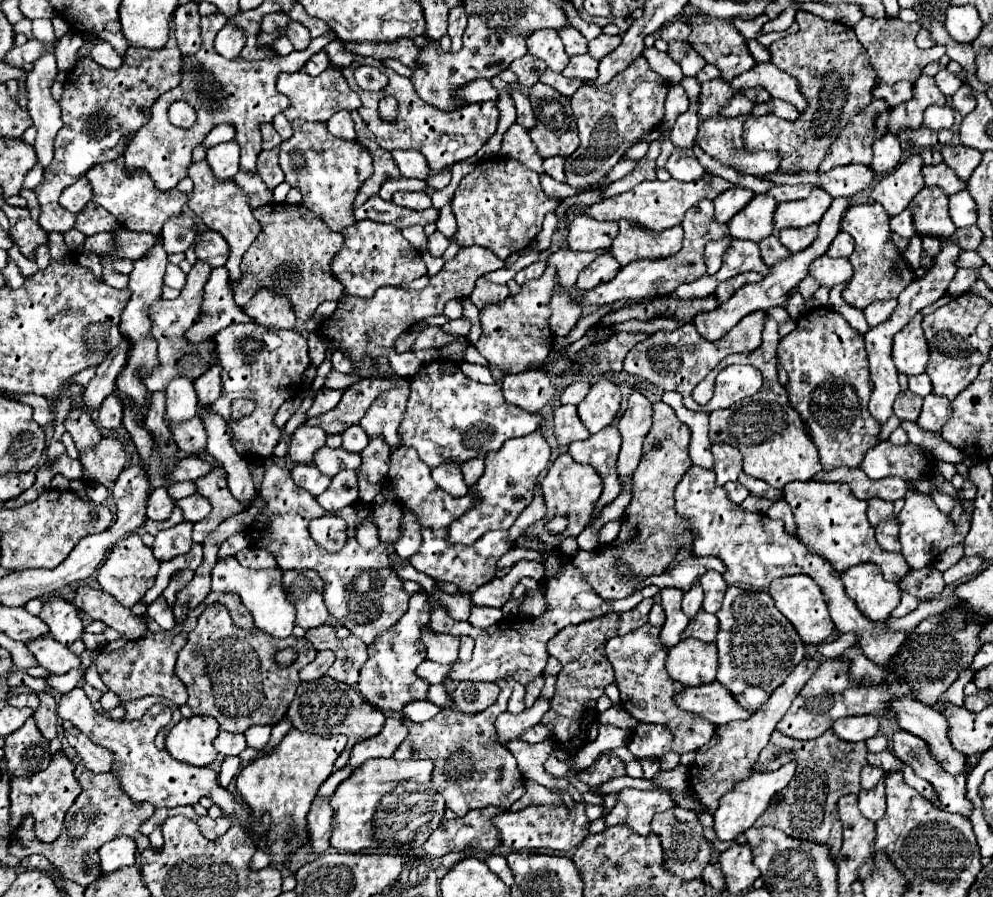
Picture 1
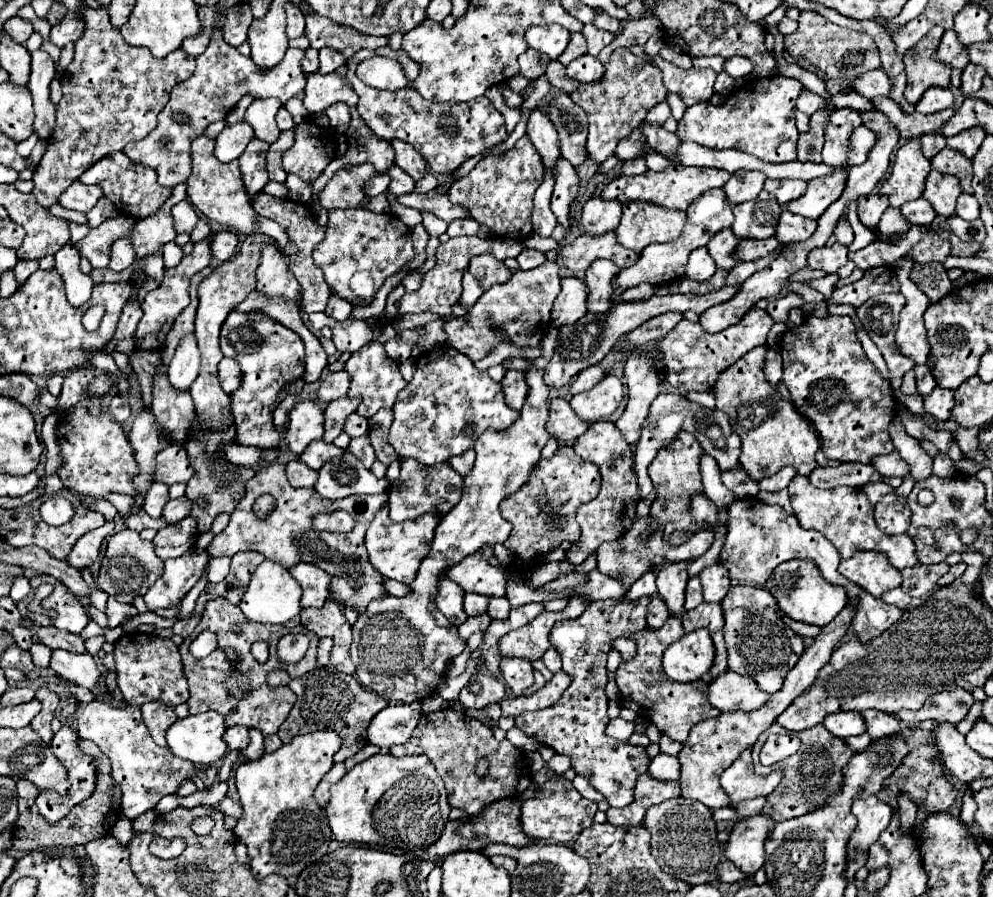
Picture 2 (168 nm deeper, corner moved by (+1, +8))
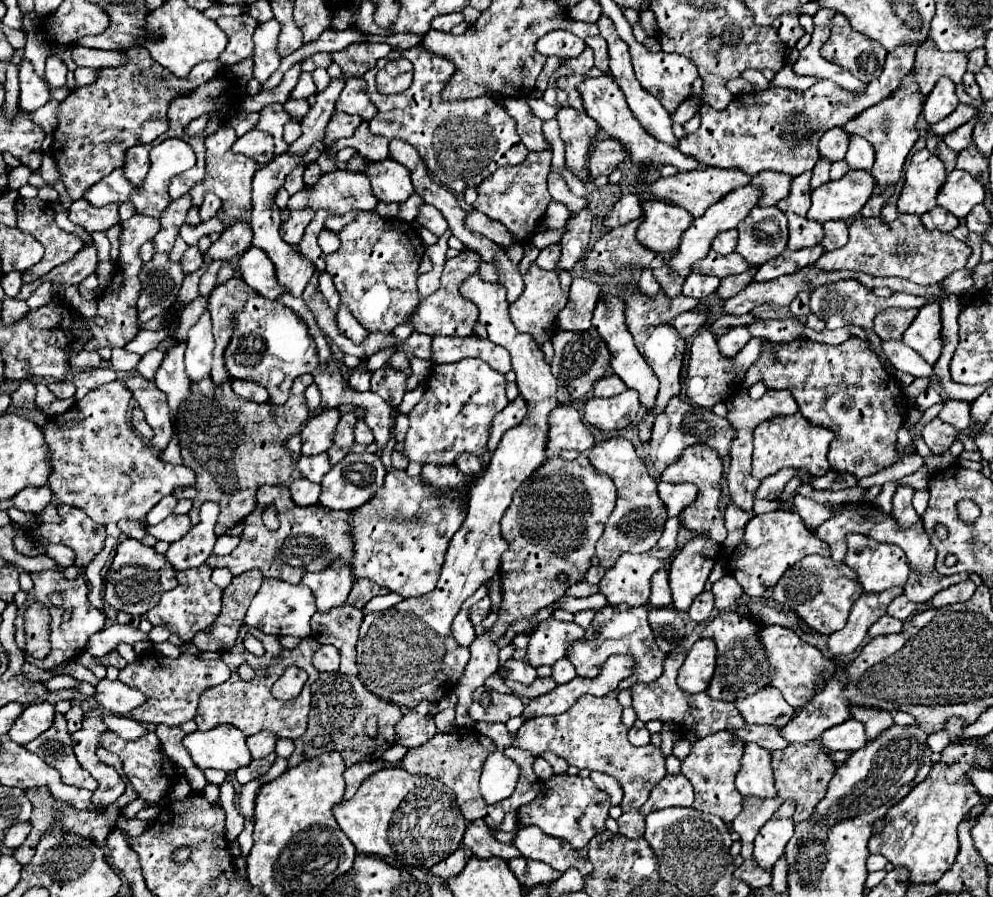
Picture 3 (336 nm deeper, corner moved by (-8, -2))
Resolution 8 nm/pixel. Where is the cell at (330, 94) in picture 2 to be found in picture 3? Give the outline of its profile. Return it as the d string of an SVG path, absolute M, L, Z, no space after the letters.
M346 79L346 85L340 93L340 99L336 101L336 111L344 111L350 115L360 115L362 119L370 121L378 109L374 107L374 103L370 101L368 93L366 93L366 81L364 79Z

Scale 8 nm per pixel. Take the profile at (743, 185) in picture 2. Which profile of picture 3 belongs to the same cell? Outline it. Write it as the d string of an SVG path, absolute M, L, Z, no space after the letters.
M762 171L756 177L752 177L752 183L762 187L764 197L760 199L760 207L768 207L768 205L776 205L780 199L790 195L790 185L792 185L794 177L788 177L786 173L774 173L774 171Z

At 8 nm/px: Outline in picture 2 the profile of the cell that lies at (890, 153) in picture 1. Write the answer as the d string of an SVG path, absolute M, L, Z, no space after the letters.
M865 125L857 127L857 131L853 131L851 135L851 149L849 149L849 165L861 165L867 161L869 151L873 149L873 143L877 143L877 135L873 135L873 131L869 131Z

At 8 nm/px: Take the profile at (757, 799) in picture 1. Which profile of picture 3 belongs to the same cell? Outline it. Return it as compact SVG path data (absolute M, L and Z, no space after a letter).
M756 743L744 745L742 767L736 775L736 789L740 795L774 797L774 777L772 777L772 753Z

